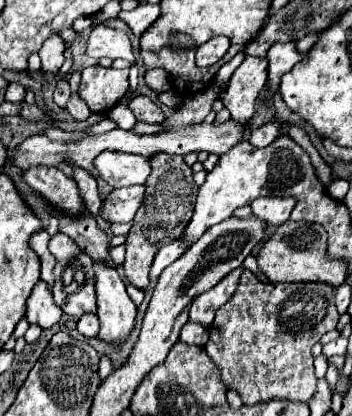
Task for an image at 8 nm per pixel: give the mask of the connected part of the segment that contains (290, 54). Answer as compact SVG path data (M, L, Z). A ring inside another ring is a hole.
M275 43L275 47L271 47L271 51L267 53L267 87L269 87L269 95L273 95L279 89L279 79L283 73L291 71L291 67L295 63L299 63L299 53L295 49L295 43Z

